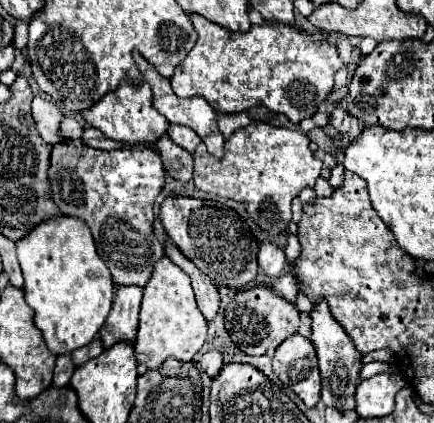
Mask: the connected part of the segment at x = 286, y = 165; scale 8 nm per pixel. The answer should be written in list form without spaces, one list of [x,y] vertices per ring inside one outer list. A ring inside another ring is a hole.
[[[252,121],[248,127],[238,129],[224,145],[224,159],[208,155],[204,145],[194,153],[194,185],[204,193],[228,197],[246,205],[258,227],[274,235],[288,229],[292,219],[292,199],[298,197],[302,189],[314,187],[320,177],[320,169],[322,161],[310,151],[308,137],[304,133],[272,127],[264,121]]]

